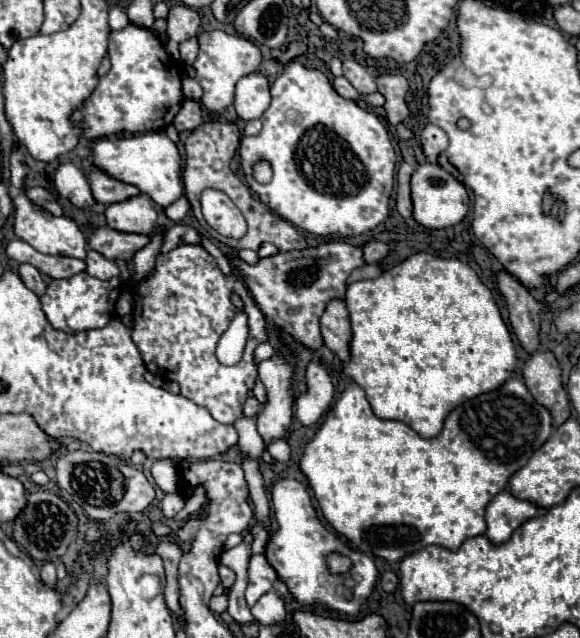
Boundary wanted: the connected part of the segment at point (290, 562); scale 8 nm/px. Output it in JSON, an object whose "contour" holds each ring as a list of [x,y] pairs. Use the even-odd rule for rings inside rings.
{"contour":[[[280,479],[272,489],[274,517],[278,521],[278,531],[270,535],[266,545],[266,559],[274,567],[280,581],[286,583],[294,599],[302,607],[324,607],[326,611],[336,611],[346,617],[356,617],[362,603],[374,591],[378,569],[370,557],[344,545],[332,531],[328,531],[314,507],[312,499],[302,483],[296,479]],[[330,553],[340,553],[352,561],[352,569],[346,575],[332,575],[326,567],[326,557]]]}

